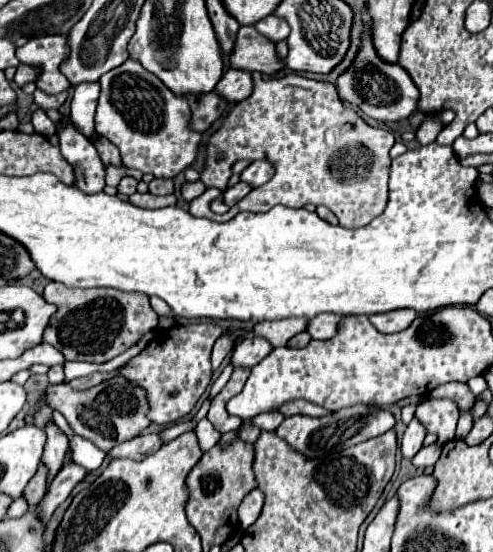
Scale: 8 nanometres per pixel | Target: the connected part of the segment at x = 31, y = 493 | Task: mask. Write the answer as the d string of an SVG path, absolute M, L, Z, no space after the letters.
M40 465L38 473L30 479L30 483L26 485L26 489L24 489L24 493L22 493L22 497L26 499L26 503L28 503L30 507L38 505L38 503L42 501L44 493L46 493L46 473L48 473L48 469L44 469L44 465Z

